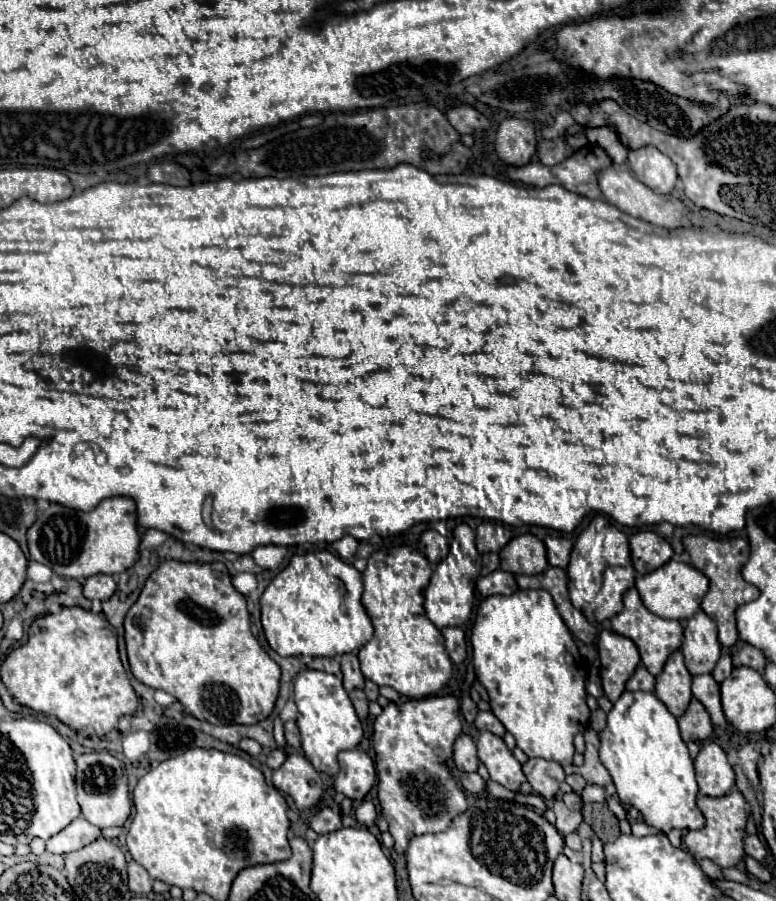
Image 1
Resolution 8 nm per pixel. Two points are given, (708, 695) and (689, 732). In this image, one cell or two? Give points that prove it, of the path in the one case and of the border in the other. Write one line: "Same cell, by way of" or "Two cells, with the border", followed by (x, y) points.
Two cells, with the border (693, 697), (703, 704), (703, 707), (705, 707), (707, 713), (709, 713), (710, 715), (714, 727)

